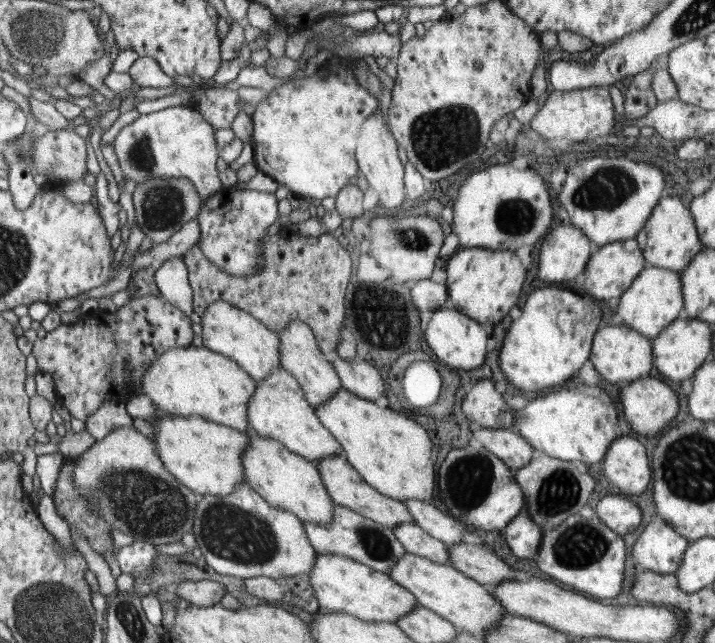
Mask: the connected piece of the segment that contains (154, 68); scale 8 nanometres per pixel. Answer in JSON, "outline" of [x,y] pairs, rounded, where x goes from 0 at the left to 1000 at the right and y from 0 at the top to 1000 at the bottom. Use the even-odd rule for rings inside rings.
{"outline":[[[193,89],[179,109],[187,129],[196,137],[248,135],[243,120],[234,118],[224,106],[222,96],[213,89]]]}

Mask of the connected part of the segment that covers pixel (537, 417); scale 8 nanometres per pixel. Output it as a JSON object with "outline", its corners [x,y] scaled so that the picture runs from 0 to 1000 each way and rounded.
{"outline":[[[789,600],[783,610],[750,619],[726,639],[722,653],[724,672],[747,694],[751,705],[800,719],[811,715],[820,723],[842,719],[857,692],[856,684],[862,681],[864,635],[853,619],[853,610],[836,607],[836,600],[827,603],[828,613],[822,613],[820,600]]]}

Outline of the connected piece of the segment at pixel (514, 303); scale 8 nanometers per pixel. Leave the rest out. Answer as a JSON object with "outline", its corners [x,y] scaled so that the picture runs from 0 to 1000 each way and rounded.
{"outline":[[[649,386],[629,400],[624,423],[629,467],[643,485],[663,491],[671,504],[708,498],[708,491],[724,479],[724,467],[730,467],[730,454],[736,454],[736,442],[741,442],[741,417],[710,389],[688,392],[685,386]]]}

